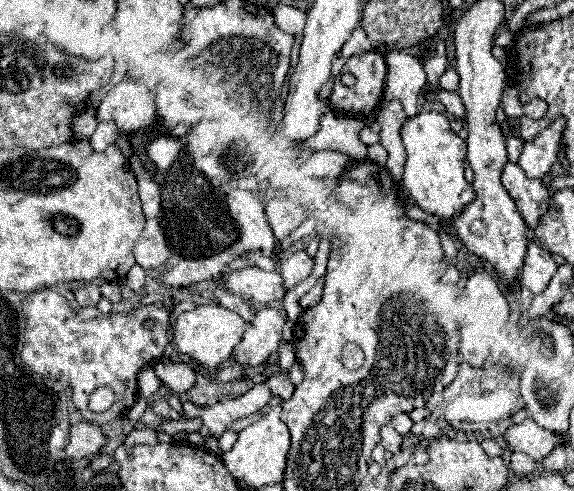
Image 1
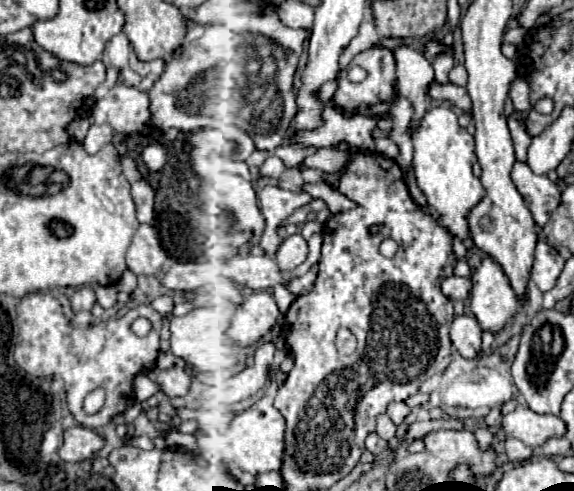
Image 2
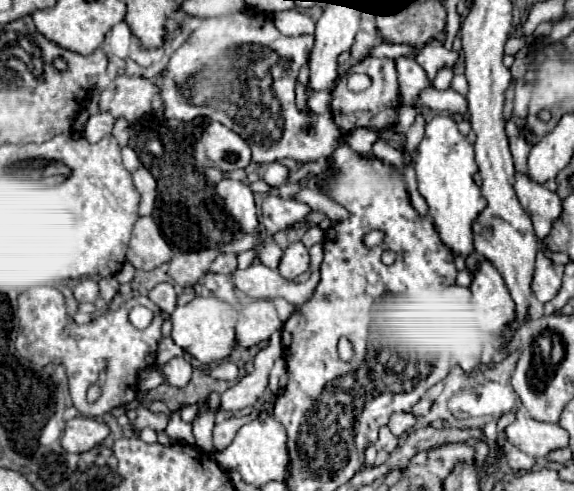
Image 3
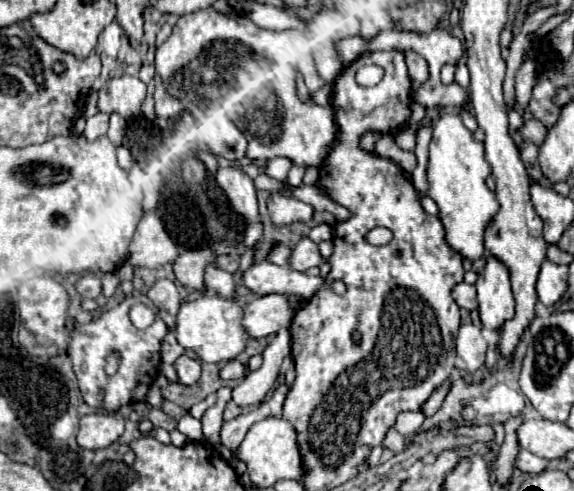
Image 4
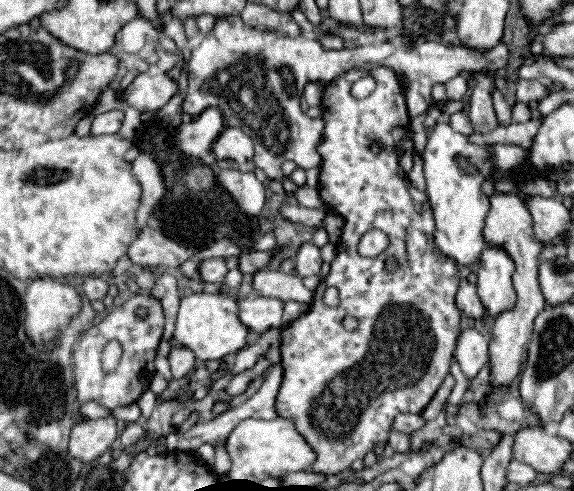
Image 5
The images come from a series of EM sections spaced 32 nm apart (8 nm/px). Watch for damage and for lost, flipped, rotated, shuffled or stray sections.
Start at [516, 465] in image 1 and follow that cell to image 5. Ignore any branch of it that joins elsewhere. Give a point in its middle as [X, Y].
[518, 473]

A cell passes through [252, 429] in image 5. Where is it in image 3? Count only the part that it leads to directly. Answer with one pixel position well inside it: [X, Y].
[259, 453]

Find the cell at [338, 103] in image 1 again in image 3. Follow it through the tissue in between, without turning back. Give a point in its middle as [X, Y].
[378, 108]

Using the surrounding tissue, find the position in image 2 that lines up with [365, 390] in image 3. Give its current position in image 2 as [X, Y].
[365, 381]

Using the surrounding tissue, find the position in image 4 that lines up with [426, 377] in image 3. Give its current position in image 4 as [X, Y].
[433, 372]

